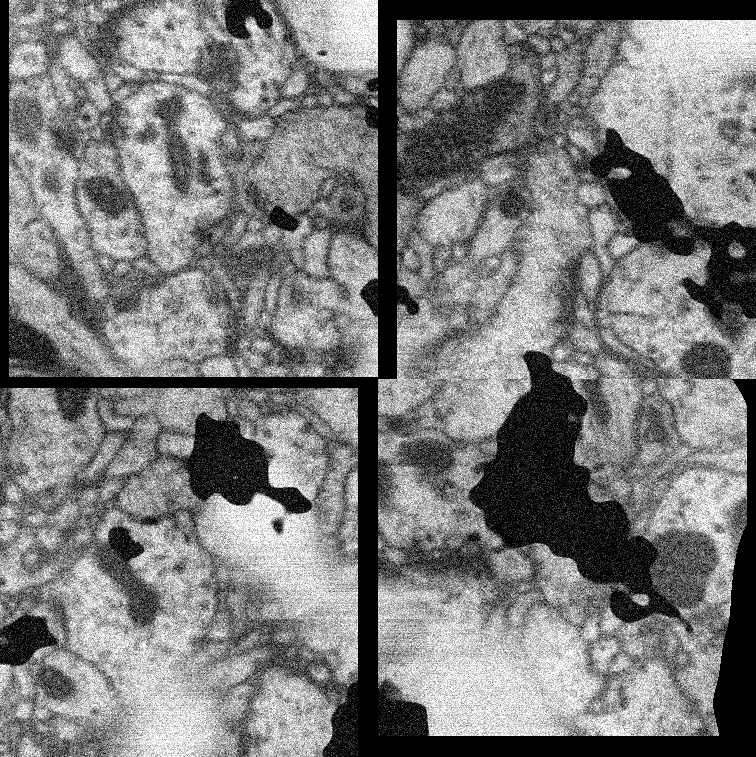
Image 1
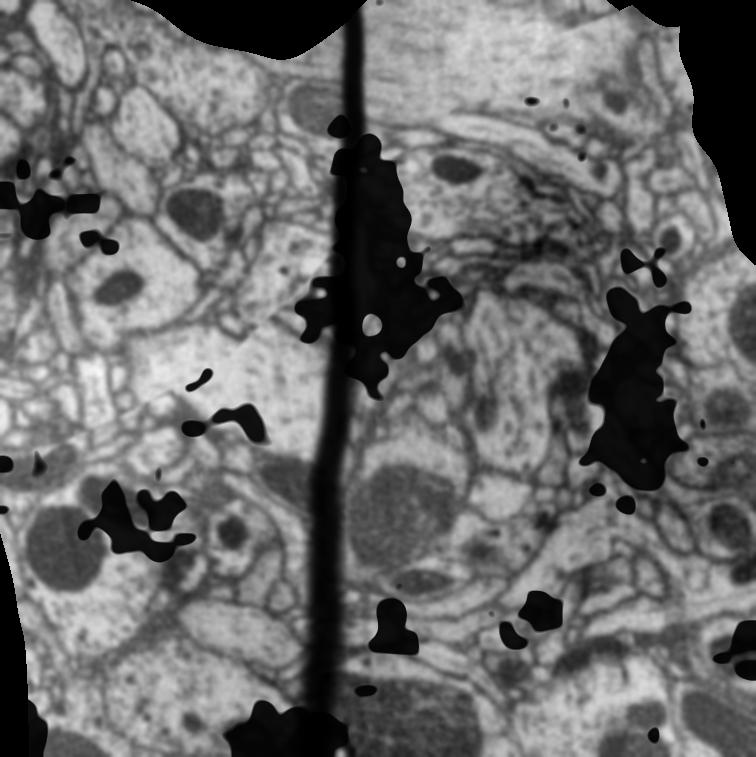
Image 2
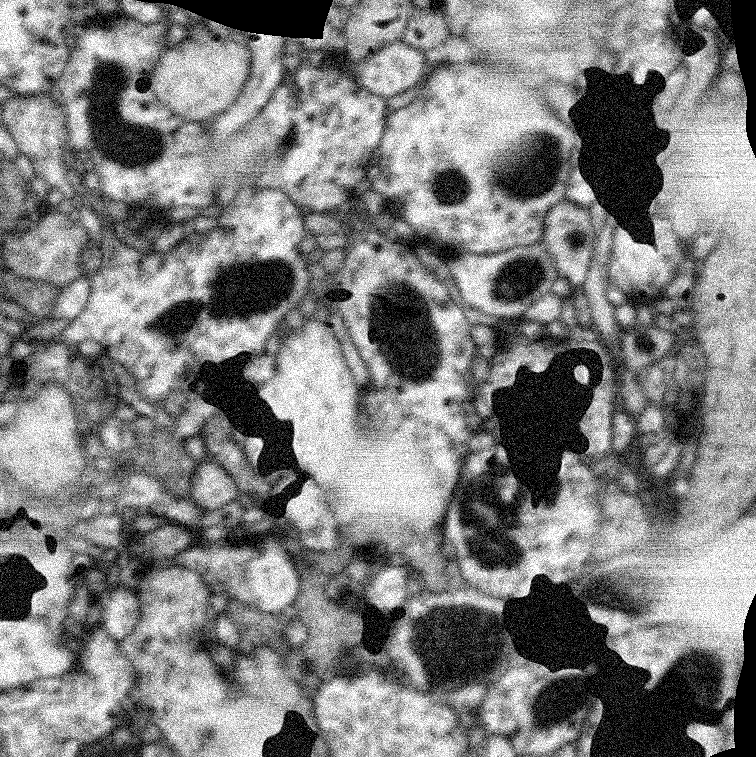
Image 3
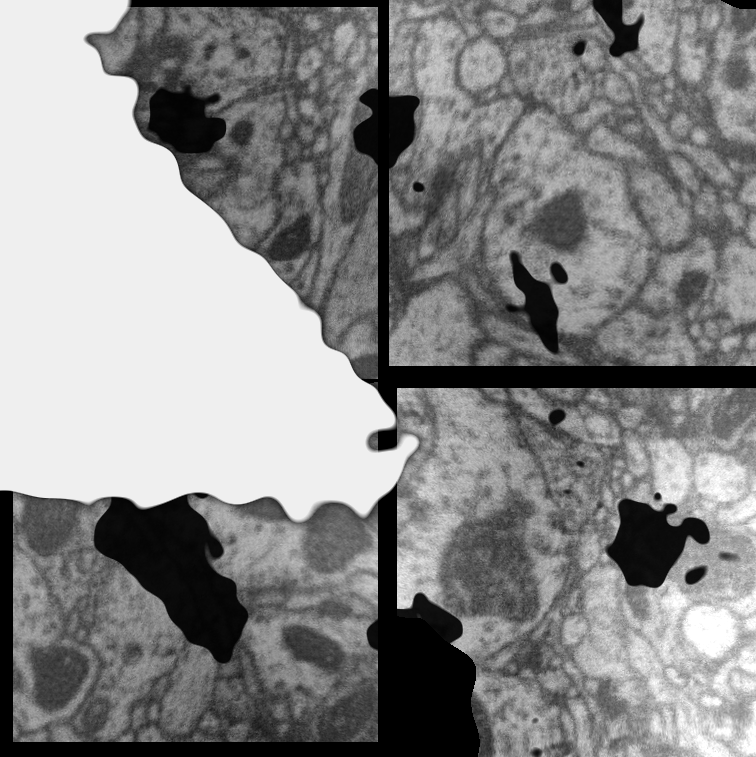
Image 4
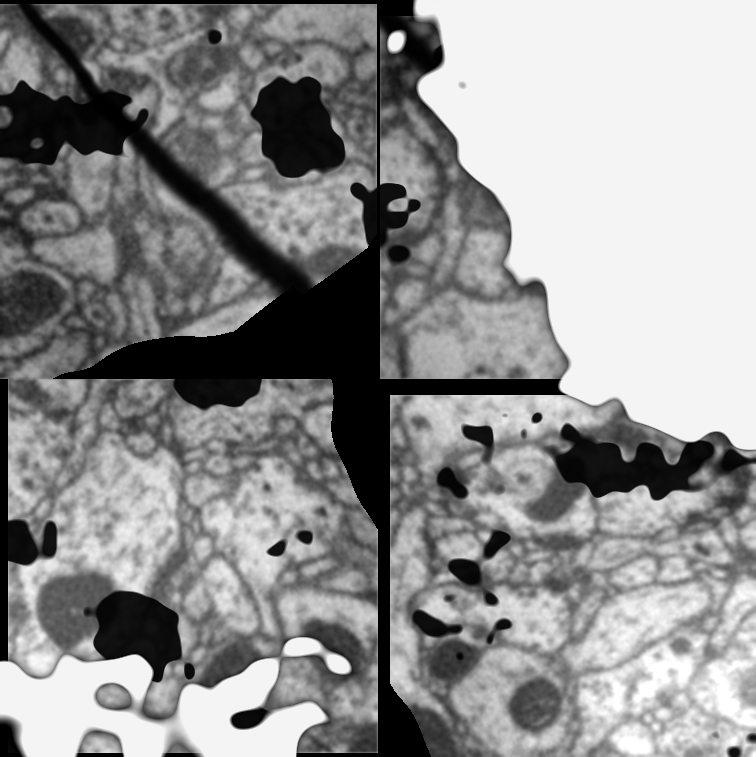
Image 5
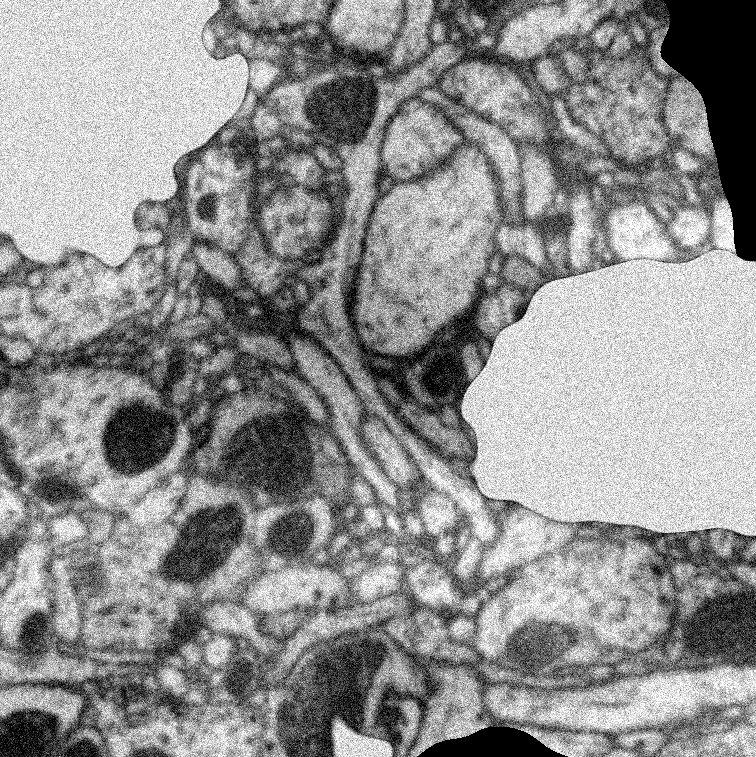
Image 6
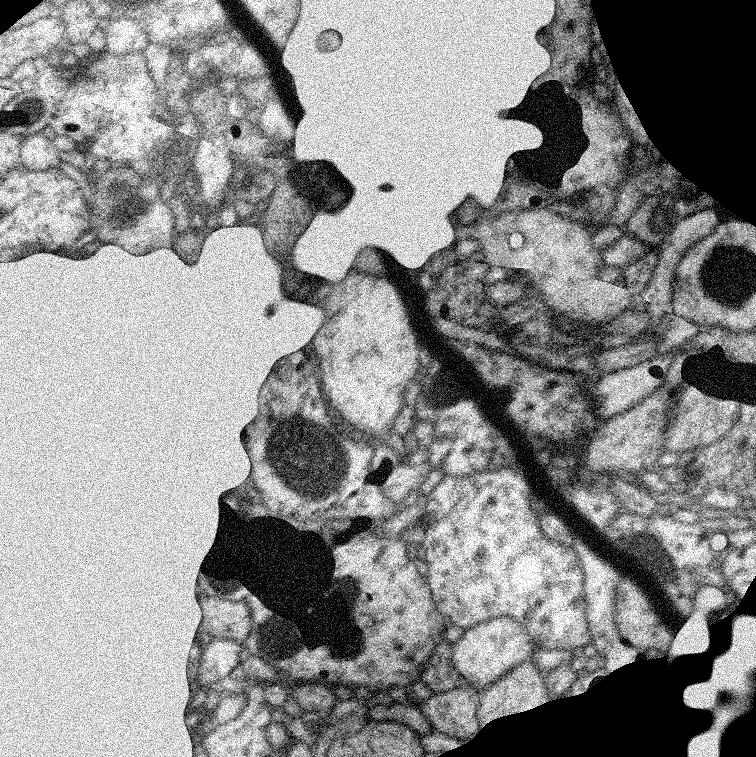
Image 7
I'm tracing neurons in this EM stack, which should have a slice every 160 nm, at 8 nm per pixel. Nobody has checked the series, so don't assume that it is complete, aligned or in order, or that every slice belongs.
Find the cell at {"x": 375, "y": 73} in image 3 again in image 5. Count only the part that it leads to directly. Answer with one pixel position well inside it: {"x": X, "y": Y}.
{"x": 461, "y": 549}

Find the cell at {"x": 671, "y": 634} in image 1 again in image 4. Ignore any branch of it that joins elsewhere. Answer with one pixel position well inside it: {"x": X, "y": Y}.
{"x": 145, "y": 620}

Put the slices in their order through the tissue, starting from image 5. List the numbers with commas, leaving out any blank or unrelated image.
5, 6, 2, 4, 1, 7, 3

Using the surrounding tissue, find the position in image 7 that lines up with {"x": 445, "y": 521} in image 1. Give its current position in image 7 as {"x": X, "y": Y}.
{"x": 562, "y": 478}

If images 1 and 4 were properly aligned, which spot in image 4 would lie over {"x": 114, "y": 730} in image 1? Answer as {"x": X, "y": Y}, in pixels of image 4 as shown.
{"x": 612, "y": 361}

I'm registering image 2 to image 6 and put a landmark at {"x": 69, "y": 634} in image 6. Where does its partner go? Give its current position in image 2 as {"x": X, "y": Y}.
{"x": 644, "y": 568}

